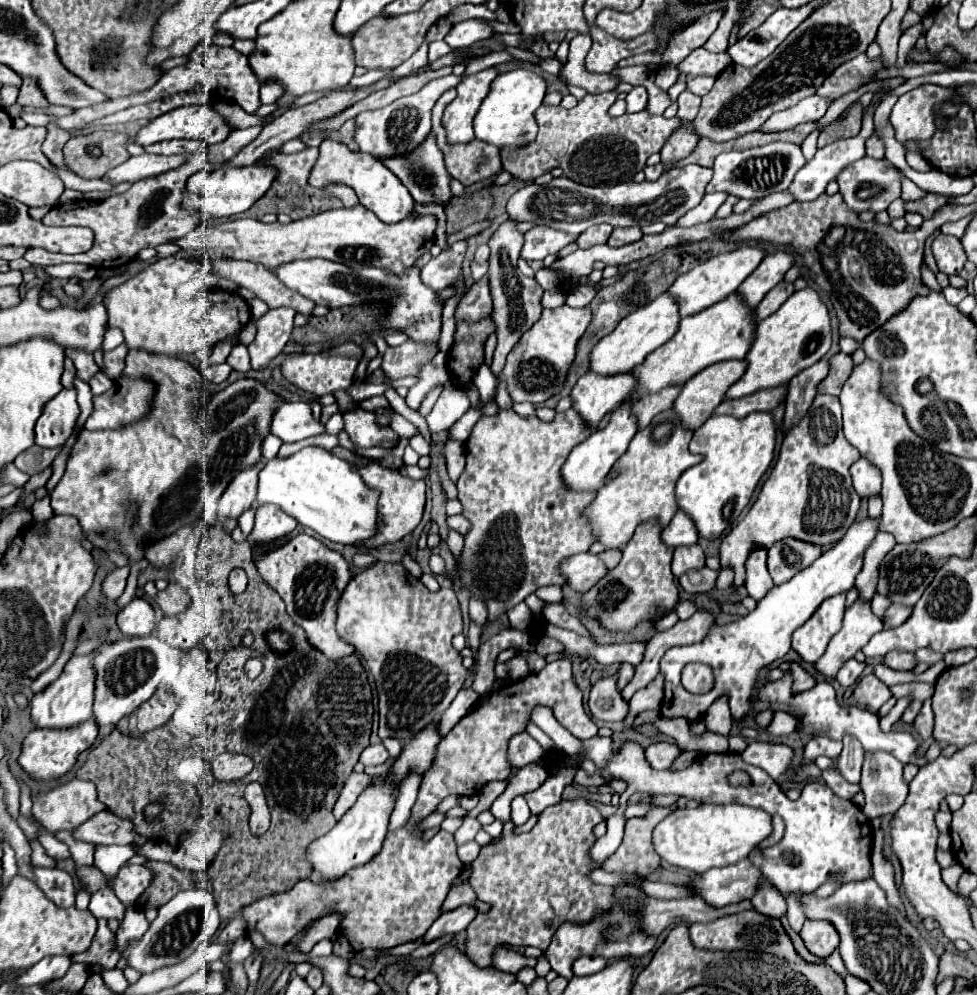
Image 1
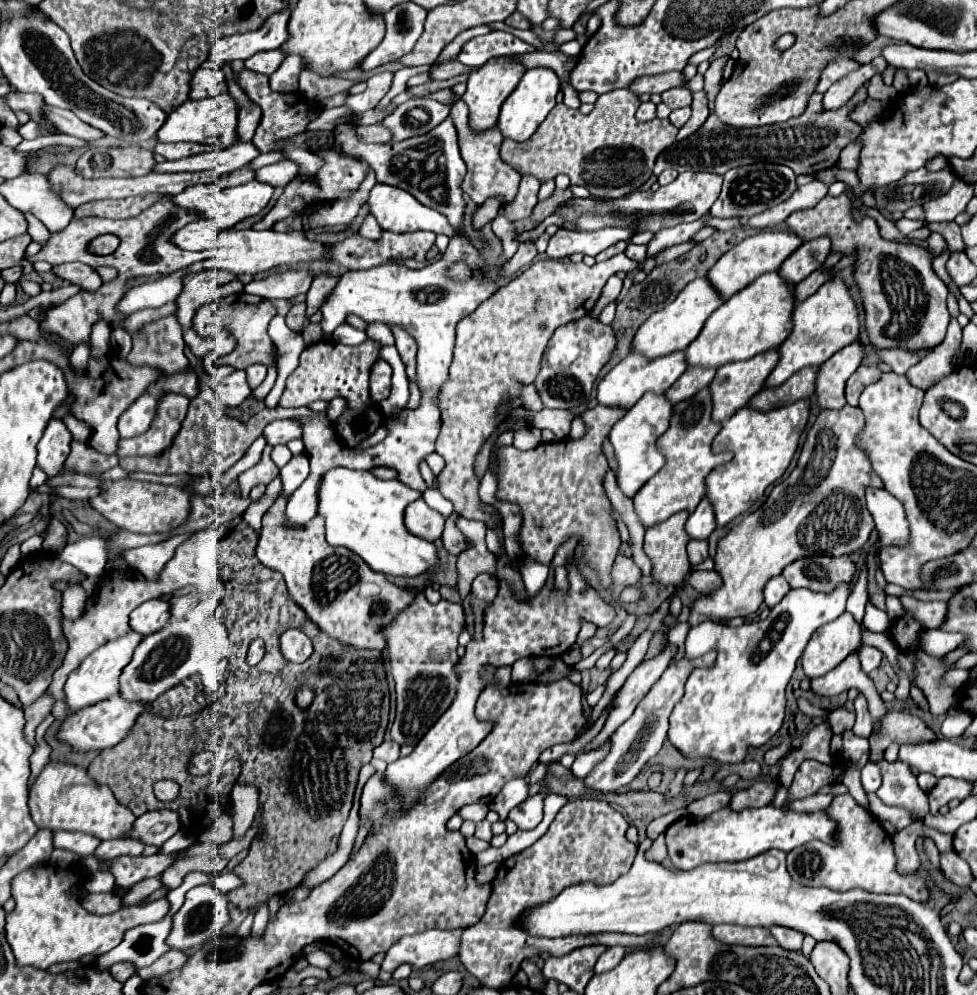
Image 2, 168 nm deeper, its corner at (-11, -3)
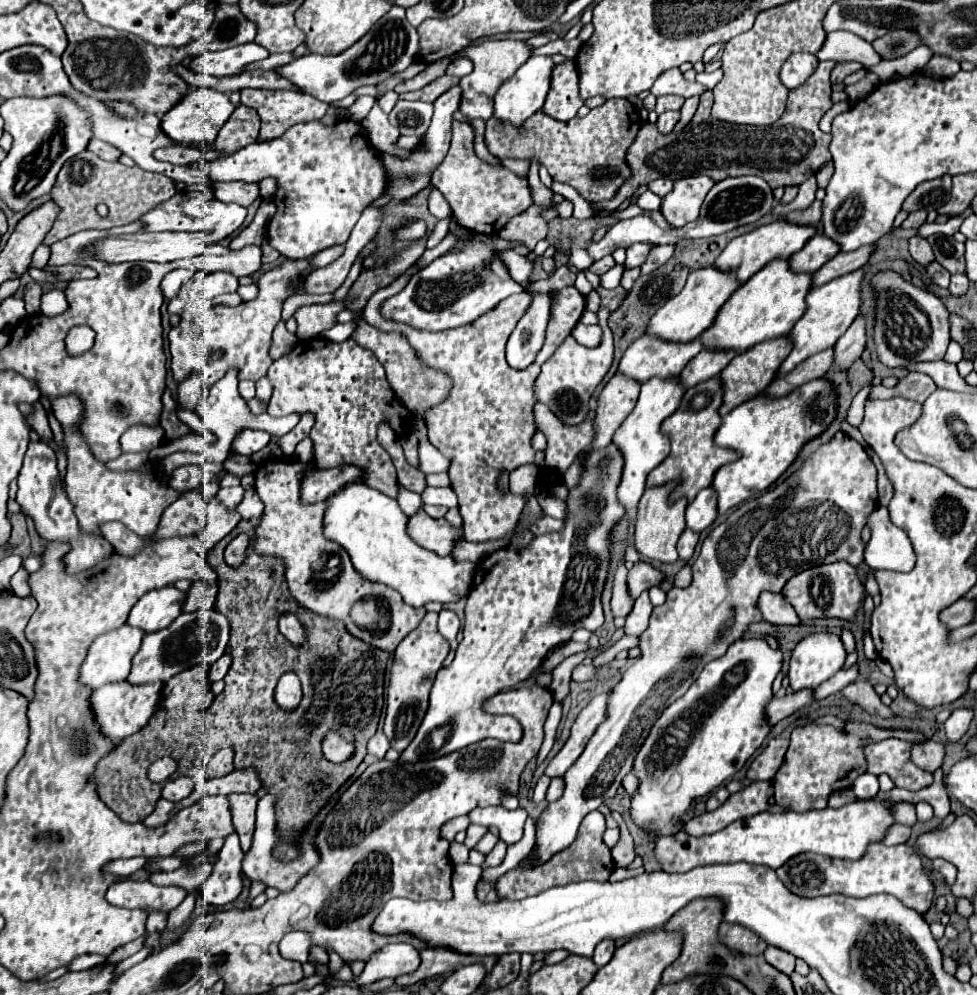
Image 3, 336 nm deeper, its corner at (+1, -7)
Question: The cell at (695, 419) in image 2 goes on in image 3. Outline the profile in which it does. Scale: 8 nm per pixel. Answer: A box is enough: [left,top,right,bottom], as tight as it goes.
[646,379,738,503]

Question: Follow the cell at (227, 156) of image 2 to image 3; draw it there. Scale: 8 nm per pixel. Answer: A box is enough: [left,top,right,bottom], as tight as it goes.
[192,119,382,259]

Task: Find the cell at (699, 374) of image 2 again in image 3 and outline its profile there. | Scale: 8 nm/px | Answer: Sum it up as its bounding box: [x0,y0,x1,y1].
[680,351,736,389]

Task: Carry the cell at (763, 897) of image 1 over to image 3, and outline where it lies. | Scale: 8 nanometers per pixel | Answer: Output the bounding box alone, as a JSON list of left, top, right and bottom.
[764,945,796,975]

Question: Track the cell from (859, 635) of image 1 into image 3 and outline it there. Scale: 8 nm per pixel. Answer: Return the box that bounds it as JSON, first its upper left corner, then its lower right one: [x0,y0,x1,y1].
[766,689,816,723]

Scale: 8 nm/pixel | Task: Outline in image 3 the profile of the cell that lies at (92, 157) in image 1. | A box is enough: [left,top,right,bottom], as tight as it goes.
[44,151,176,245]

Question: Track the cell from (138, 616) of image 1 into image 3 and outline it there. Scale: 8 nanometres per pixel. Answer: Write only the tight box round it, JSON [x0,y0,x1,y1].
[128,587,186,633]

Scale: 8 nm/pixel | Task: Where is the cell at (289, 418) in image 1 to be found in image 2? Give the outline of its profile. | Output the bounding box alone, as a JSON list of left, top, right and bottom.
[264,419,302,445]

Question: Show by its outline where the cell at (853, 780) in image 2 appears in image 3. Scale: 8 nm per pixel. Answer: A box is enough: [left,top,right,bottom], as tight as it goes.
[654,801,894,873]

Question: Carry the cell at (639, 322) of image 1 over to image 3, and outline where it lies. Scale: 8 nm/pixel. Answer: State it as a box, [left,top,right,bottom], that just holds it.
[644,267,740,343]

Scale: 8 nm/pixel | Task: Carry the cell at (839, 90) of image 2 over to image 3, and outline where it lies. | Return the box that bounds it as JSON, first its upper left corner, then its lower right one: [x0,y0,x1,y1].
[830,63,862,83]

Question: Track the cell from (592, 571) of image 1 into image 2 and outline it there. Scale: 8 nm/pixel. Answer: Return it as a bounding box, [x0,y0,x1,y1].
[612,549,642,587]

